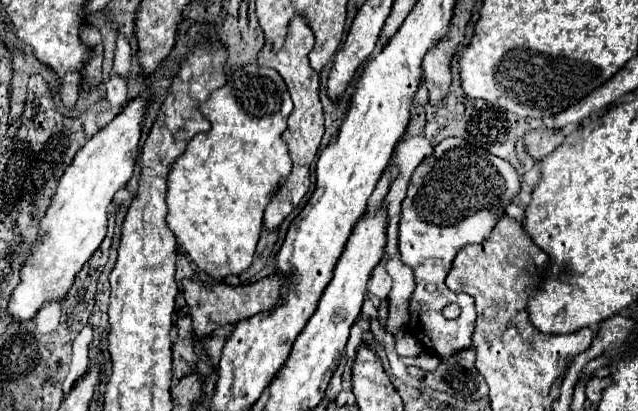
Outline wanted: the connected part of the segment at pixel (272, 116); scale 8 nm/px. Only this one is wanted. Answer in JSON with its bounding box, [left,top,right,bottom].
[167,64,293,280]

